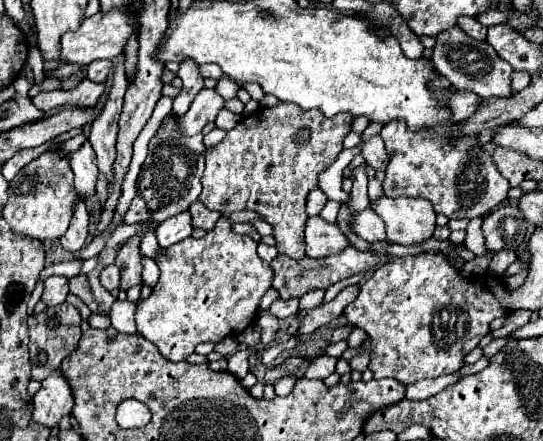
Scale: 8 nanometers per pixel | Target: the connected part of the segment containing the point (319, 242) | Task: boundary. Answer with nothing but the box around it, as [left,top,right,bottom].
[306,216,348,258]

